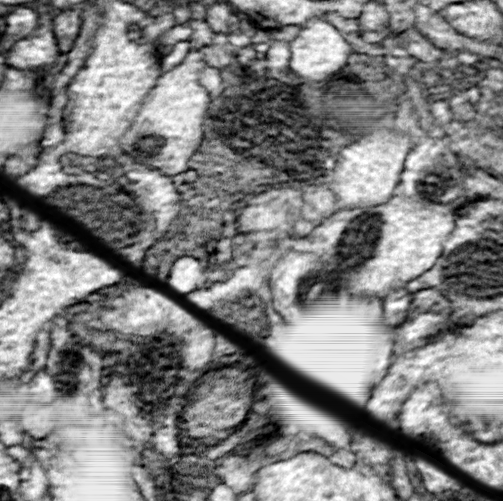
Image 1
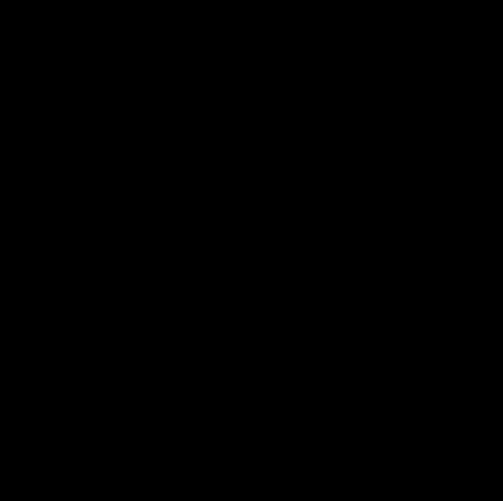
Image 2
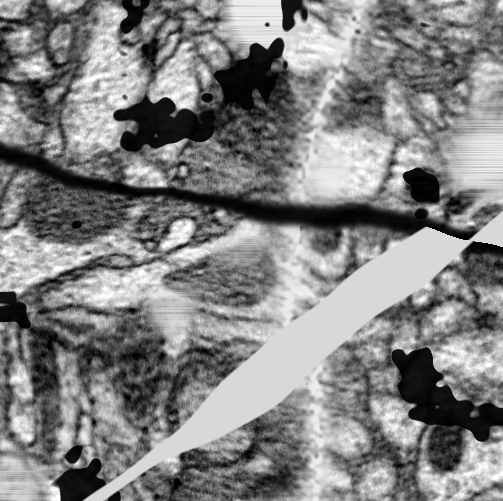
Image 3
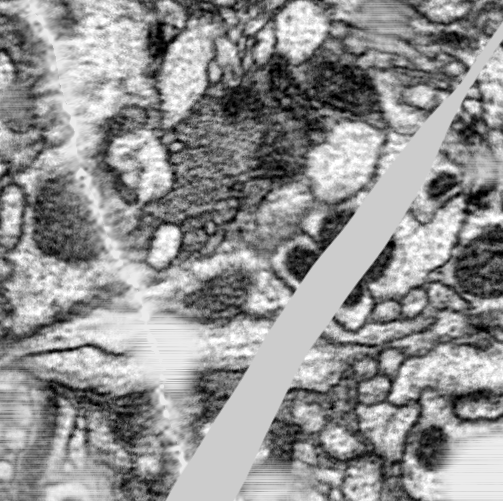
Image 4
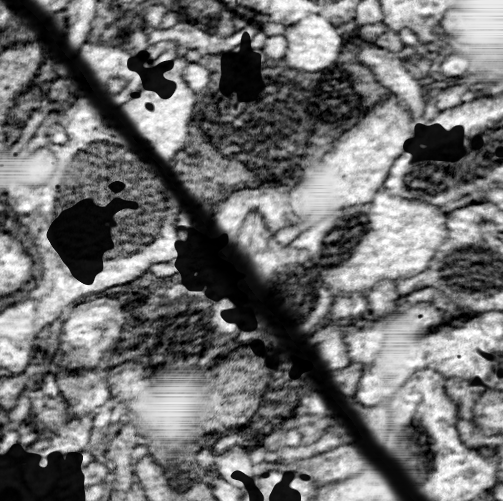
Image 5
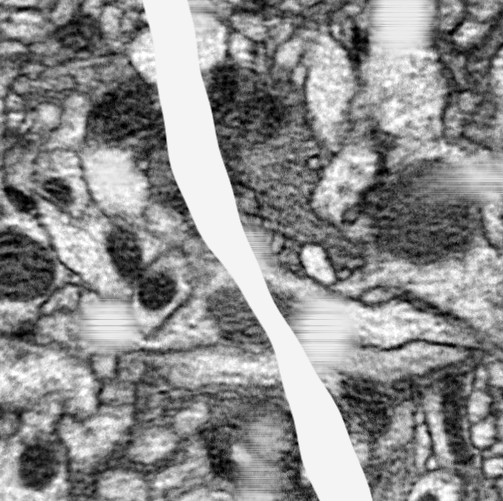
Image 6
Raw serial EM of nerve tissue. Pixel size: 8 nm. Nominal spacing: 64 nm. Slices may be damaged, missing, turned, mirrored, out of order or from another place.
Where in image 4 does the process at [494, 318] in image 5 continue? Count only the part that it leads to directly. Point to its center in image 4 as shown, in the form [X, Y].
[458, 371]

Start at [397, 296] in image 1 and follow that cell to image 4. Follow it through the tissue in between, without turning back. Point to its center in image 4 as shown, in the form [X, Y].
[413, 307]

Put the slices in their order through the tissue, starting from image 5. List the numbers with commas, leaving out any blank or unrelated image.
5, 1, 3, 6, 4

